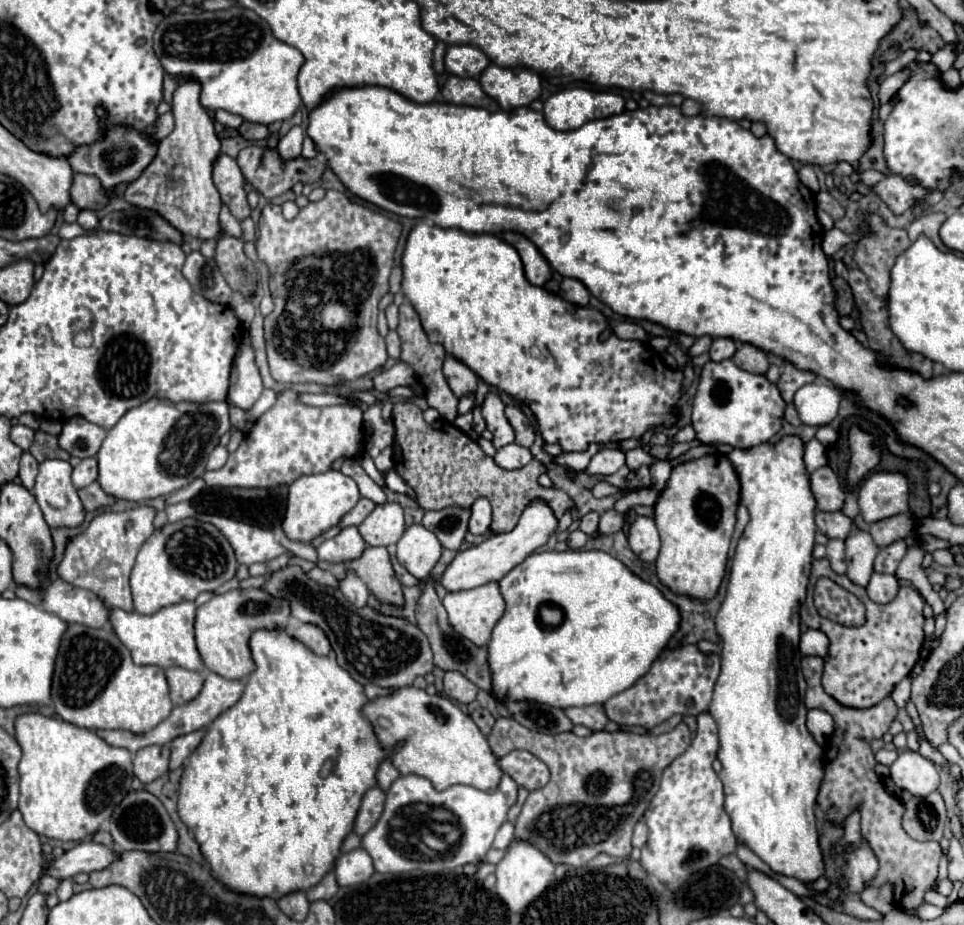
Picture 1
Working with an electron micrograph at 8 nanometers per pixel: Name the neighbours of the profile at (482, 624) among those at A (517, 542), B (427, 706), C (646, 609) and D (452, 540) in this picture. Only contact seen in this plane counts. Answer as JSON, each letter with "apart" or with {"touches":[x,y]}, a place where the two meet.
{"A":{"touches":[472,588]},"B":"apart","C":{"touches":[502,615]},"D":"apart"}

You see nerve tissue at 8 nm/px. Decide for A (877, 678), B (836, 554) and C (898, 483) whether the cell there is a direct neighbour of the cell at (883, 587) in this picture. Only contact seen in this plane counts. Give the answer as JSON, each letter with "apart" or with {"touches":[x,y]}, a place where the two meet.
{"A":{"touches":[881,603]},"B":"apart","C":"apart"}

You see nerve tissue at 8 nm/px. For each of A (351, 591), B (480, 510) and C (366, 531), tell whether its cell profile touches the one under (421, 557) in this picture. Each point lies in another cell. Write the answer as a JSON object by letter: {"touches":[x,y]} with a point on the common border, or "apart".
{"A":"apart","B":"apart","C":{"touches":[399,538]}}

